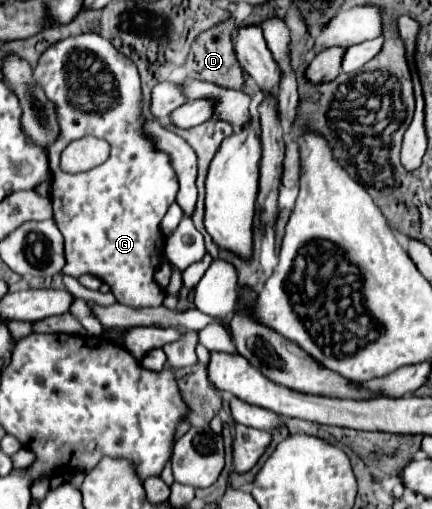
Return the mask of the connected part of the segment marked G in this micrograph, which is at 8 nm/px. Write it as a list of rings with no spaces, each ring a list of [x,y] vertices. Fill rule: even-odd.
[[[78,34],[66,40],[60,40],[44,50],[34,68],[34,80],[44,90],[46,98],[56,108],[56,118],[60,126],[58,138],[48,144],[46,154],[50,160],[50,184],[52,184],[52,206],[54,206],[54,222],[66,240],[66,266],[64,274],[82,276],[94,274],[102,282],[112,288],[116,300],[124,306],[132,308],[148,308],[162,304],[166,292],[158,288],[154,280],[154,272],[160,264],[160,240],[164,248],[164,236],[160,238],[160,222],[176,200],[178,192],[178,174],[172,166],[172,160],[166,152],[156,148],[156,140],[144,130],[142,118],[142,88],[140,74],[136,64],[118,52],[106,38],[98,34]],[[84,136],[96,136],[110,144],[110,158],[96,166],[94,170],[68,174],[60,170],[60,154],[62,150]]]

